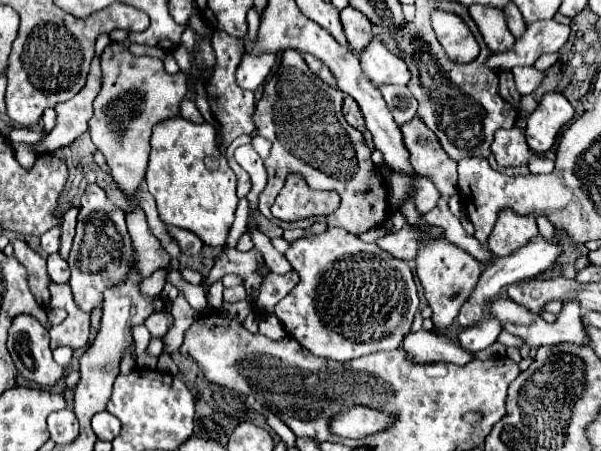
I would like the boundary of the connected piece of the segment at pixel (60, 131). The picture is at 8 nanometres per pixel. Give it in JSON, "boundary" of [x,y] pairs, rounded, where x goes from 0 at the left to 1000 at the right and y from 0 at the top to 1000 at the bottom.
{"boundary":[[[156,126],[140,202],[126,206],[126,215],[93,237],[97,246],[93,282],[70,317],[53,322],[53,335],[60,344],[80,339],[80,335],[90,339],[93,330],[120,317],[126,304],[146,290],[146,268],[153,259],[153,224],[163,211],[163,202],[166,202],[166,126]]]}

